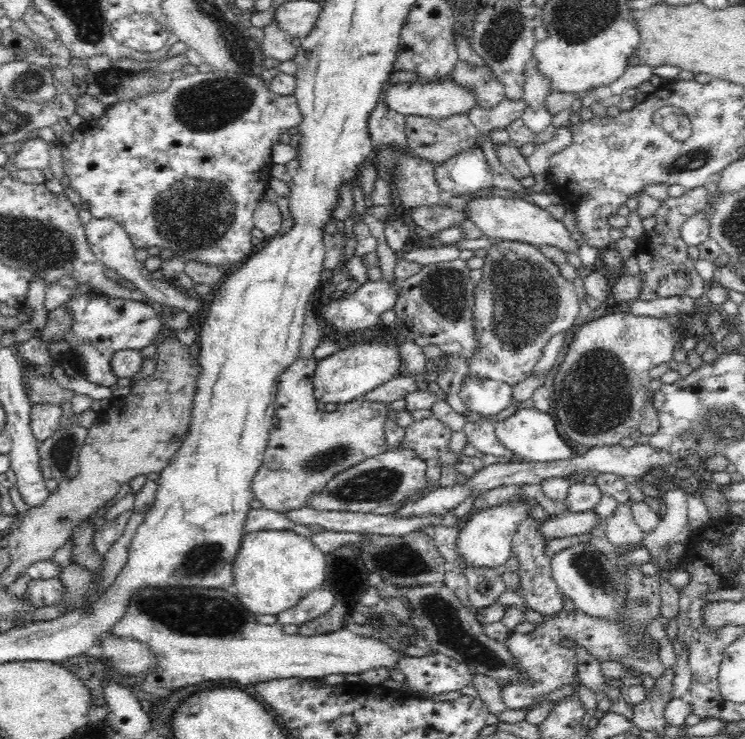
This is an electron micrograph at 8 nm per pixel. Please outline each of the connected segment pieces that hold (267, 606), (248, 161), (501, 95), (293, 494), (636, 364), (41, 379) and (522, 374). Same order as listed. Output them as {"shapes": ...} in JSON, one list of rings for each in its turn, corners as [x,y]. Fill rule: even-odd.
{"shapes":[[[[261,530],[244,536],[242,546],[237,550],[236,558],[232,561],[234,582],[232,591],[240,604],[255,616],[280,614],[292,606],[308,592],[322,586],[326,576],[326,554],[320,552],[310,538],[295,534],[292,530]]],[[[211,70],[207,73],[198,71],[196,74],[185,75],[174,79],[168,88],[163,91],[143,94],[133,99],[118,101],[108,106],[104,114],[97,119],[84,121],[72,132],[73,140],[69,143],[60,143],[63,154],[64,174],[70,178],[70,186],[78,192],[82,200],[88,203],[88,212],[94,218],[109,218],[117,222],[129,234],[134,249],[148,249],[158,246],[159,249],[172,251],[173,256],[180,256],[182,261],[197,261],[209,266],[241,264],[249,255],[252,255],[252,228],[256,205],[263,200],[264,193],[269,188],[273,178],[271,170],[272,147],[280,142],[280,134],[289,128],[298,126],[301,121],[297,98],[292,95],[276,95],[260,75],[246,72],[224,72]]],[[[459,60],[446,80],[470,87],[482,108],[489,109],[506,100],[505,85],[492,74],[488,66],[470,66]]],[[[312,298],[306,307],[306,323],[298,358],[279,378],[275,404],[275,416],[279,418],[279,423],[271,426],[262,466],[252,478],[253,496],[262,502],[266,510],[286,512],[306,507],[307,498],[312,493],[320,492],[337,472],[389,450],[383,428],[391,406],[360,398],[340,405],[332,412],[318,410],[313,384],[318,360],[313,352],[322,342],[324,334],[320,318],[316,316],[317,309],[318,298]],[[274,468],[286,470],[286,476],[266,478],[266,474],[274,474]]],[[[616,312],[616,314],[608,314],[608,316],[602,316],[597,320],[592,320],[592,322],[587,322],[586,324],[576,326],[571,333],[572,343],[567,348],[566,356],[564,361],[559,365],[558,372],[554,379],[554,399],[552,406],[552,415],[556,421],[556,428],[558,433],[565,438],[567,442],[572,444],[579,451],[589,449],[597,446],[610,446],[619,444],[622,438],[629,437],[634,431],[639,430],[639,424],[641,419],[642,410],[646,406],[646,400],[648,400],[648,383],[653,379],[650,377],[648,372],[652,370],[658,364],[662,362],[668,362],[672,360],[672,354],[676,348],[682,348],[683,340],[687,336],[696,332],[693,327],[693,320],[687,316],[670,316],[670,318],[651,318],[646,316],[633,316],[629,313]]],[[[27,365],[26,370],[24,370],[24,382],[27,381],[32,387],[32,392],[28,395],[32,405],[56,404],[60,406],[64,401],[74,398],[75,393],[72,390],[62,389],[52,374],[41,376],[34,370],[34,365]]],[[[499,239],[487,248],[488,255],[484,258],[484,266],[482,266],[482,279],[476,284],[474,297],[476,297],[476,302],[474,302],[474,329],[476,329],[476,339],[478,339],[477,351],[469,358],[469,376],[471,378],[487,378],[488,380],[494,380],[496,382],[505,382],[510,386],[514,387],[521,380],[528,378],[531,375],[532,368],[536,366],[536,362],[540,360],[544,347],[547,345],[548,341],[558,333],[563,331],[568,331],[574,327],[575,320],[579,314],[581,302],[577,299],[576,292],[574,291],[574,286],[572,281],[565,280],[560,274],[559,266],[546,258],[542,252],[540,252],[539,247],[528,244],[527,242],[511,241]]]]}

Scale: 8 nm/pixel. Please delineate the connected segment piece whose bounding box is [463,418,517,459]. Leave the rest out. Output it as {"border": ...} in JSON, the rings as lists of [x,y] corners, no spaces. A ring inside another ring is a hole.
{"border":[[[467,418],[463,431],[468,437],[469,444],[478,450],[479,455],[492,454],[492,456],[509,456],[513,459],[517,456],[508,447],[502,445],[495,431],[496,421],[490,419]]]}

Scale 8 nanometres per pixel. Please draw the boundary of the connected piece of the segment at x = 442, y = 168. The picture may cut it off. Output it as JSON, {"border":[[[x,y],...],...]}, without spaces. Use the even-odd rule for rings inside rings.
{"border":[[[480,147],[467,148],[435,167],[435,179],[444,197],[472,194],[493,186],[493,174]]]}

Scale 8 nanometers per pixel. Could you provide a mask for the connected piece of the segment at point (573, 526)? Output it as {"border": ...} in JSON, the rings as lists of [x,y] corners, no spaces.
{"border":[[[594,509],[581,513],[564,513],[547,518],[540,524],[543,538],[567,538],[568,536],[589,535],[596,526],[604,526],[602,517]]]}

